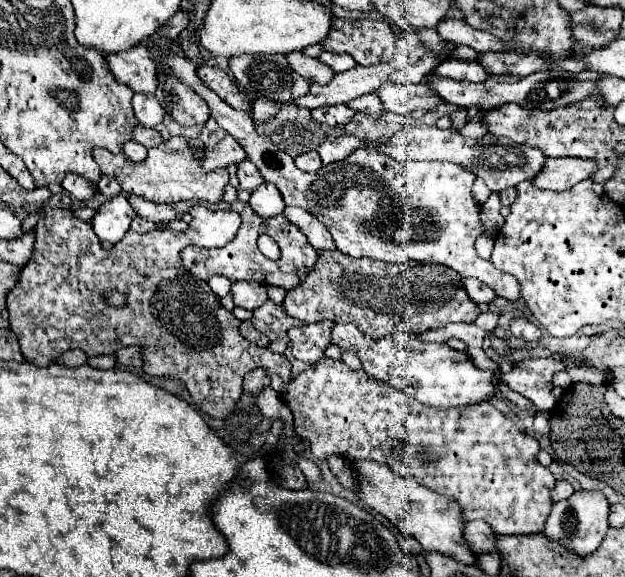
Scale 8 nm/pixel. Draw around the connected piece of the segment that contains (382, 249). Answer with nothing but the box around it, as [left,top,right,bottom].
[156,49,520,303]

